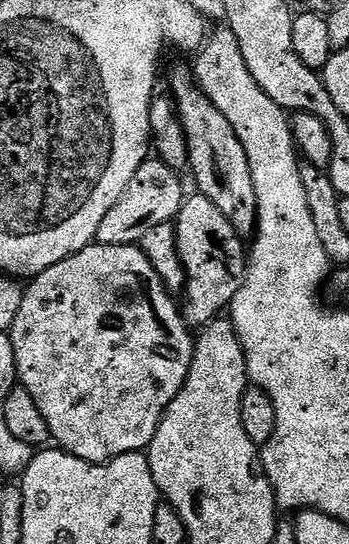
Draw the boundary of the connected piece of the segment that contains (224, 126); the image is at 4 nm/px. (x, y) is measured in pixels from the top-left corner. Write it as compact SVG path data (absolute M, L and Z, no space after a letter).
M176 66L168 74L168 86L172 89L171 101L176 107L176 117L188 141L187 169L192 170L195 189L214 200L222 216L230 220L233 228L242 236L256 234L256 189L250 172L250 160L246 160L246 148L238 140L234 128L218 108L200 91L193 67Z

